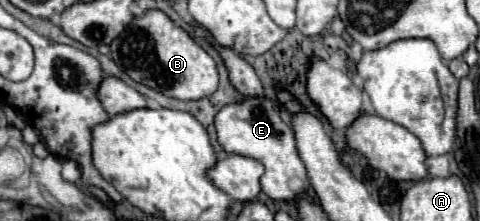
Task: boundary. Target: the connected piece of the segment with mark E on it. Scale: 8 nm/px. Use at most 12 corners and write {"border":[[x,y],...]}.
{"border":[[268,98],[216,114],[218,142],[264,164],[262,192],[292,202],[310,182]]}

